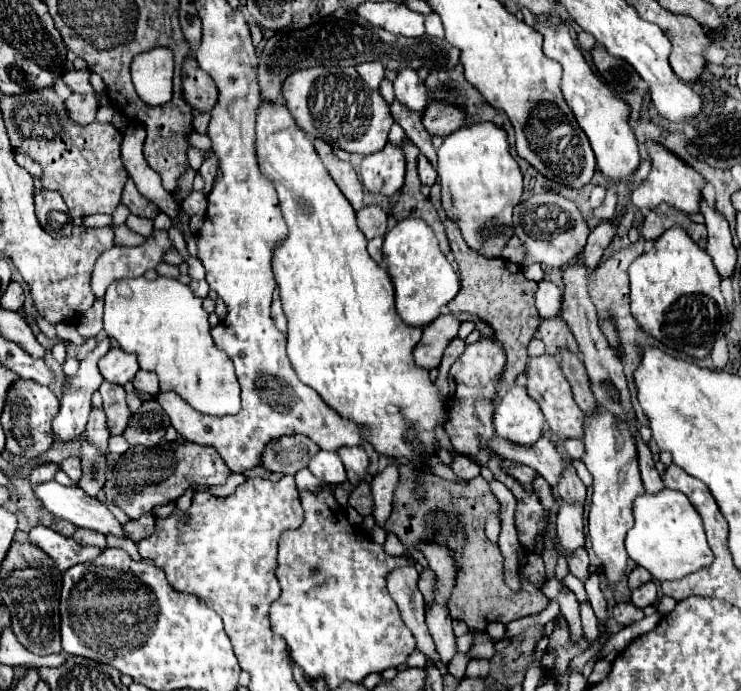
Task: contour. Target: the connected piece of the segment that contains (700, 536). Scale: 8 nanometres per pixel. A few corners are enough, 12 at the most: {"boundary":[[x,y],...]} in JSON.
{"boundary":[[680,491],[634,499],[632,561],[654,579],[712,563],[698,511]]}

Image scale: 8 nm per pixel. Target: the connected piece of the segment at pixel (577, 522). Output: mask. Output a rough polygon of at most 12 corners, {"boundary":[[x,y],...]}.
{"boundary":[[558,499],[556,533],[566,551],[584,545],[584,505]]}

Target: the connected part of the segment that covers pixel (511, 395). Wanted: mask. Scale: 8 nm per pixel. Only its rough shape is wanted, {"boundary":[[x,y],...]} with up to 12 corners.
{"boundary":[[514,385],[494,411],[496,435],[532,445],[544,415],[524,387]]}

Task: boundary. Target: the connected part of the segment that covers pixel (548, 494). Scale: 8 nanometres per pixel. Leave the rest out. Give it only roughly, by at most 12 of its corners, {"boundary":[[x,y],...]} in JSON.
{"boundary":[[542,475],[532,481],[546,513],[552,513],[556,505],[554,489]]}

